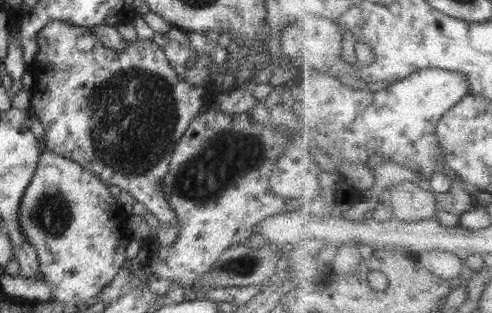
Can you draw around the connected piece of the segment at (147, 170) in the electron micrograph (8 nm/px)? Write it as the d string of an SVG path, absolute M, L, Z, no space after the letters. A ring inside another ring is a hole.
M59 20L47 22L45 27L41 28L36 38L38 50L30 65L30 70L33 71L35 77L35 87L30 90L32 97L30 112L32 119L37 119L45 130L45 143L42 145L43 149L73 160L73 162L80 164L85 170L99 177L103 183L119 186L120 190L129 192L135 197L137 202L141 202L141 204L147 206L148 211L158 218L160 224L179 225L177 213L171 208L171 205L169 205L166 199L165 192L163 192L163 177L165 177L167 171L169 171L169 161L171 161L171 155L173 154L175 145L177 145L177 141L183 136L187 127L189 127L191 119L199 114L199 111L208 103L210 98L208 88L203 86L198 87L187 83L187 81L179 80L179 76L175 73L174 66L169 63L165 51L152 40L142 40L143 56L127 56L127 58L123 58L121 52L113 50L97 40L89 27L72 26Z

